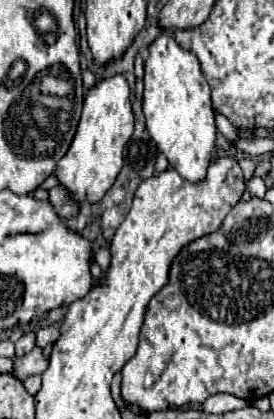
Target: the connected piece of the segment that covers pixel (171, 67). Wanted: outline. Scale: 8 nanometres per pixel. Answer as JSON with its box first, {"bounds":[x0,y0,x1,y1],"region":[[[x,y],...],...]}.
{"bounds":[142,36,216,182],"region":[[[156,36],[148,46],[142,110],[146,116],[146,128],[158,150],[168,158],[170,166],[188,182],[204,180],[216,142],[210,86],[202,74],[196,54],[184,50],[172,36]]]}

